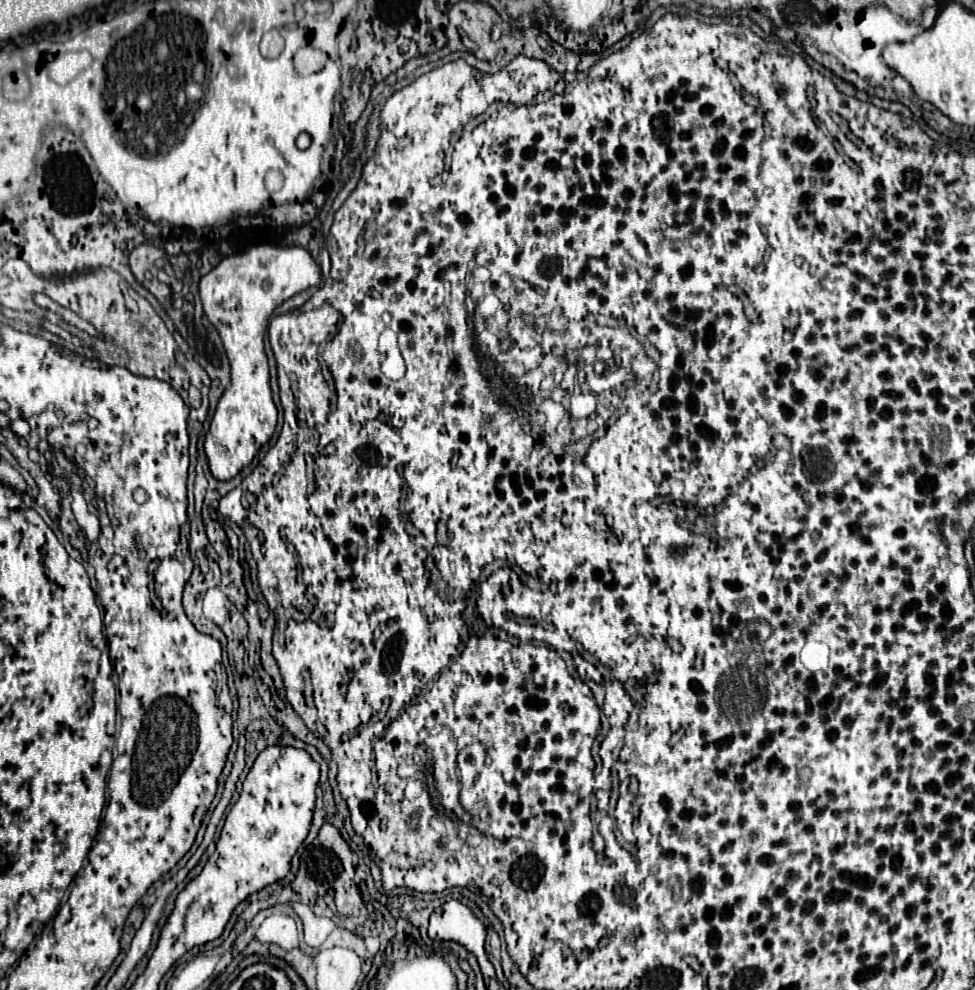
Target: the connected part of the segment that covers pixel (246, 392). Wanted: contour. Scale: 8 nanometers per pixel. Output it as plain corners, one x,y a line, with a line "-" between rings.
278,244
248,246
242,254
222,258
218,266
200,278
204,314
216,326
230,360
230,386
220,396
204,440
208,466
216,480
238,476
272,438
278,412
272,402
268,356
264,352
268,320
278,304
310,286
318,286
320,278
320,266
306,248

